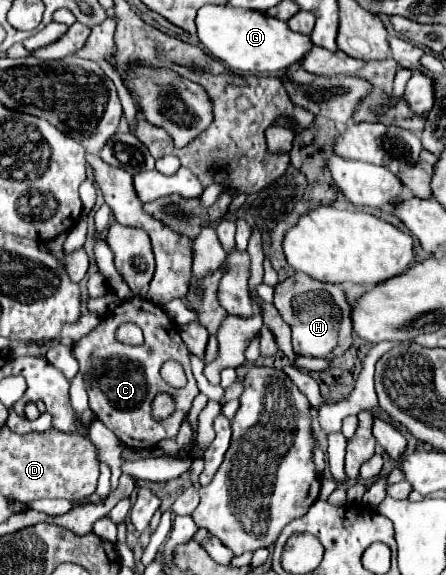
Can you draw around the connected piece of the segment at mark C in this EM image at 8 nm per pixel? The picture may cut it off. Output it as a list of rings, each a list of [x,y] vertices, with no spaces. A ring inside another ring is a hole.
[[[135,296],[121,302],[97,324],[95,330],[91,330],[73,346],[73,356],[79,362],[79,372],[85,376],[87,382],[89,408],[127,448],[153,448],[155,444],[159,444],[159,440],[175,438],[183,416],[191,408],[195,394],[199,394],[189,366],[189,350],[175,330],[175,322],[163,312],[161,306],[145,298],[139,300]],[[123,322],[133,322],[143,330],[143,346],[123,346],[115,340],[115,330]],[[165,360],[177,360],[183,364],[187,374],[185,388],[171,388],[167,382],[161,380],[159,368]],[[161,392],[167,392],[173,398],[175,412],[165,420],[155,420],[151,416],[151,404],[153,398]]]

